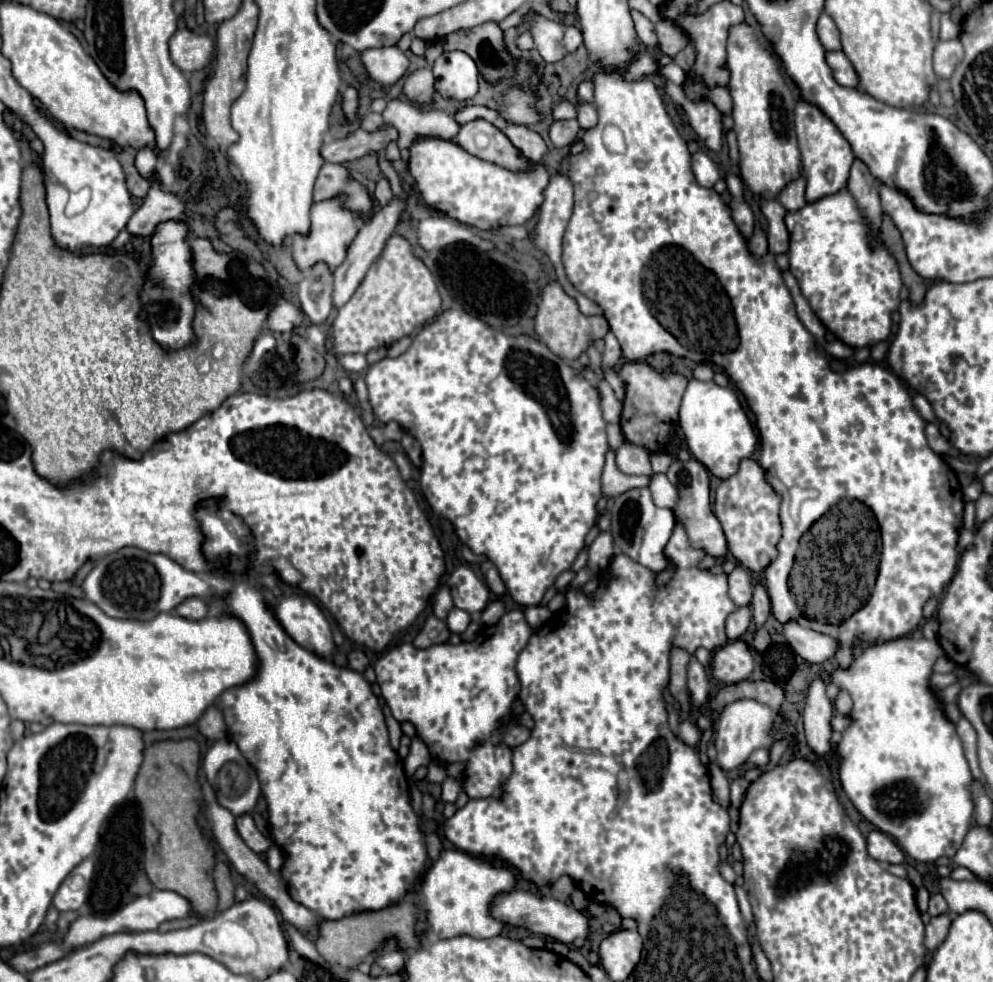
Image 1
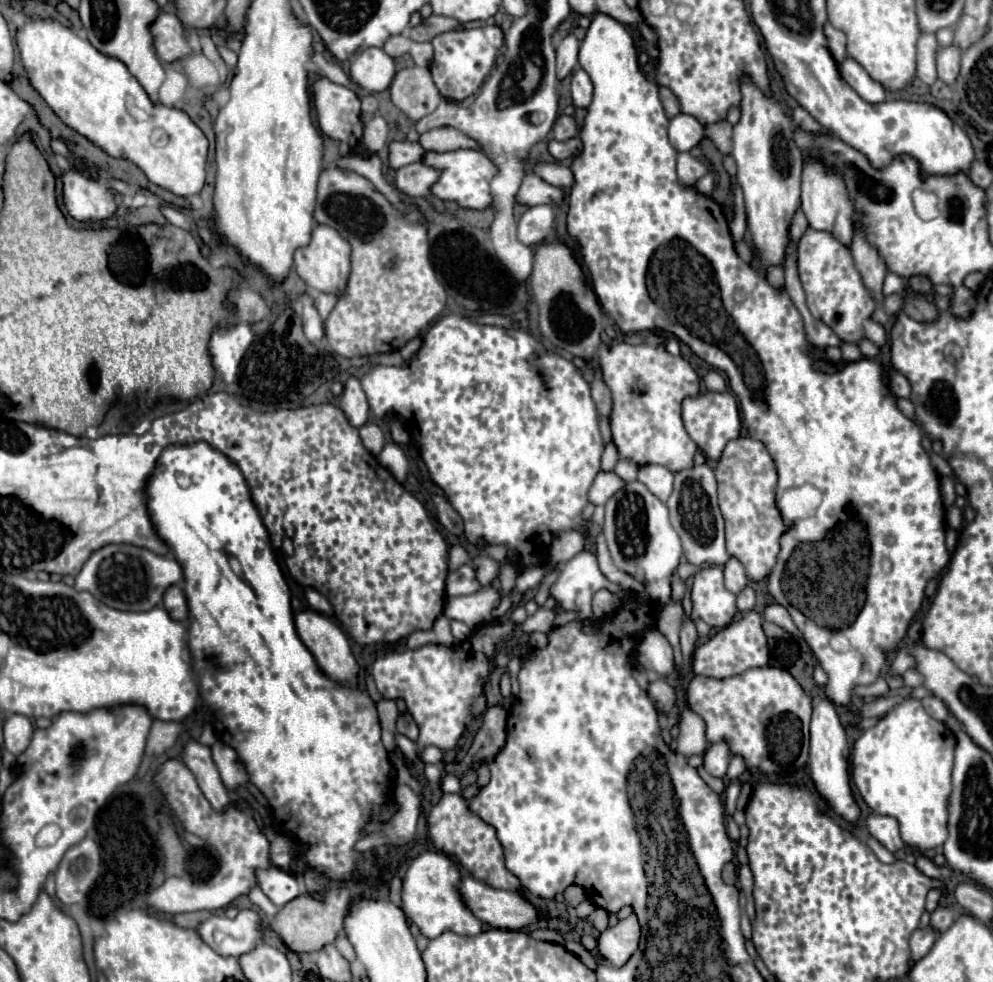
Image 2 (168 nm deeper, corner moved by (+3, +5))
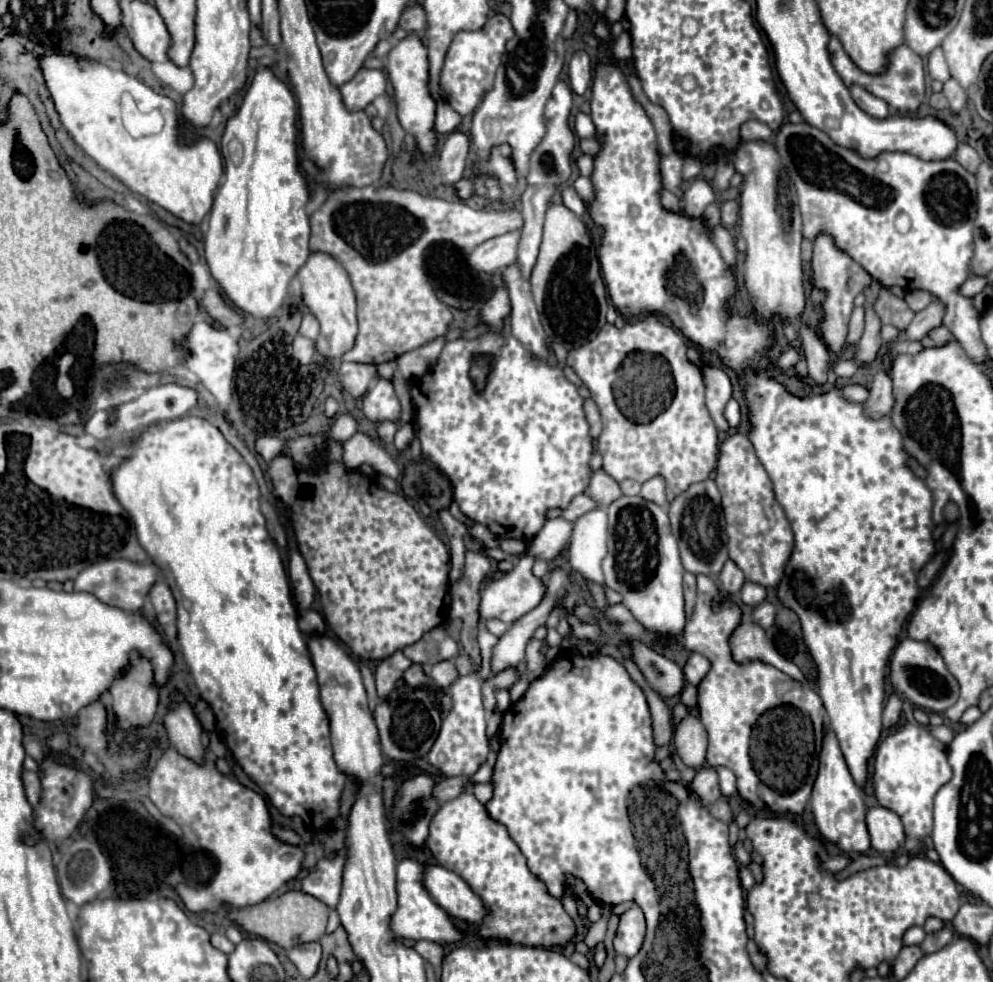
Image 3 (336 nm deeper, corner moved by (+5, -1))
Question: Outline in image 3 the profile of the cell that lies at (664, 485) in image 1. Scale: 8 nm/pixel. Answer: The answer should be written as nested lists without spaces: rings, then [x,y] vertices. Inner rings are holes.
[[[654,477],[650,481],[646,481],[642,485],[642,493],[640,493],[644,499],[652,501],[652,503],[658,503],[660,507],[666,507],[668,501],[666,501],[666,483],[662,477]]]

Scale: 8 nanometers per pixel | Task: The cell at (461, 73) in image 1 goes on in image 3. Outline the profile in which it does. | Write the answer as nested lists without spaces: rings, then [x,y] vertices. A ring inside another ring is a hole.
[[[502,13],[492,15],[482,29],[476,31],[460,31],[454,35],[452,45],[448,47],[444,69],[440,75],[440,87],[444,93],[444,99],[448,105],[462,117],[472,115],[478,103],[482,101],[482,95],[490,91],[494,85],[494,75],[500,65],[500,59],[506,51],[506,43],[514,37],[514,27],[510,27],[510,19]]]

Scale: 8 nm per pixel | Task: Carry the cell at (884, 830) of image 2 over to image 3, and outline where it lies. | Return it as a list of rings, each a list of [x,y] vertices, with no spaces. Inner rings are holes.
[[[872,807],[866,815],[872,847],[880,853],[894,853],[904,845],[904,827],[898,815],[886,807]]]

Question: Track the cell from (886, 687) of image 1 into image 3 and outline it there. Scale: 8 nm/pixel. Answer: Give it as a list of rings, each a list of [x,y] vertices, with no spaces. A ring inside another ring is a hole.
[[[898,725],[880,741],[874,755],[874,789],[878,803],[900,815],[906,829],[906,849],[912,851],[932,833],[932,801],[938,789],[950,781],[952,769],[946,759],[946,747],[934,739],[922,725]]]

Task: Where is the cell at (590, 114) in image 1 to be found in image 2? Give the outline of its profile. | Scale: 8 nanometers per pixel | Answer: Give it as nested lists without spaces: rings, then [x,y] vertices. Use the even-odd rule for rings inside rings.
[[[580,67],[572,77],[572,101],[574,107],[582,107],[582,109],[586,109],[592,103],[592,81],[586,75],[586,71]]]

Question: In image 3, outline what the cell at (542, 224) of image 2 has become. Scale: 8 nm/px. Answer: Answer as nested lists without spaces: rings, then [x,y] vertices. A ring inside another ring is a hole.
[[[512,231],[494,239],[488,239],[486,243],[474,247],[466,255],[466,263],[476,273],[496,273],[516,261],[516,249],[518,249],[520,231]]]

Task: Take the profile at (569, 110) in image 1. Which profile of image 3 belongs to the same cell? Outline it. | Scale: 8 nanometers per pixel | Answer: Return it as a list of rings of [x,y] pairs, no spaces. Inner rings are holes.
[[[578,113],[576,115],[576,121],[574,121],[574,127],[576,127],[576,133],[580,139],[586,139],[586,137],[596,137],[596,125],[592,123],[590,115],[586,113]]]

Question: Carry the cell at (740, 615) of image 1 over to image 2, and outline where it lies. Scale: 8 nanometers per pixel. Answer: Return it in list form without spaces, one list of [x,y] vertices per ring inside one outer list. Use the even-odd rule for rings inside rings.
[[[746,587],[746,589],[740,591],[738,597],[736,597],[736,609],[738,609],[740,613],[750,611],[750,609],[754,607],[754,603],[756,603],[756,595],[754,595],[754,589],[752,589],[752,587]]]

